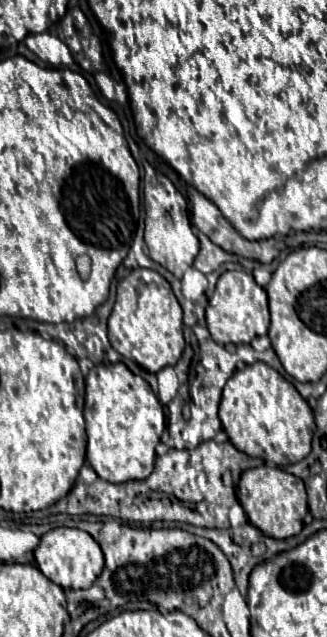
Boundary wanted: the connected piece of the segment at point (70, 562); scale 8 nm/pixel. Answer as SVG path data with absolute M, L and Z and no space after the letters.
M55 528L41 536L35 548L37 568L61 588L89 588L103 570L103 552L99 544L79 528Z

